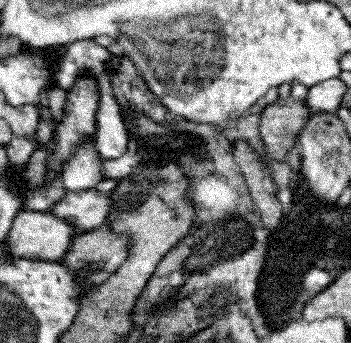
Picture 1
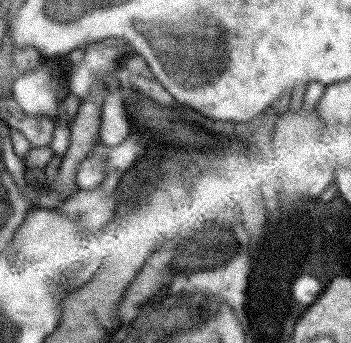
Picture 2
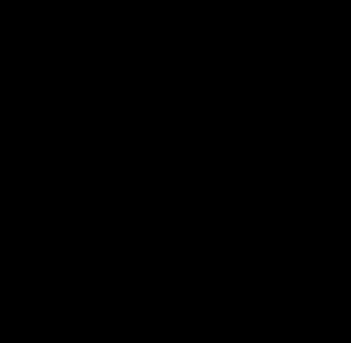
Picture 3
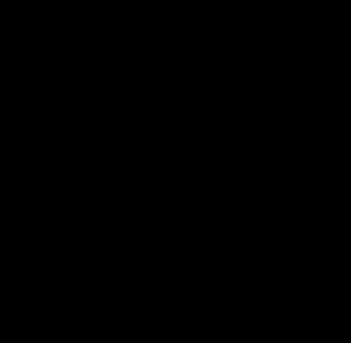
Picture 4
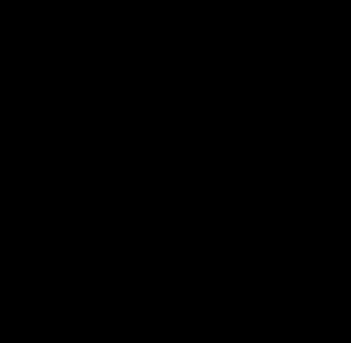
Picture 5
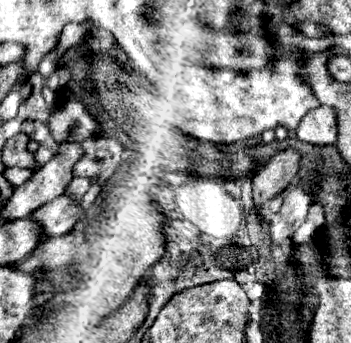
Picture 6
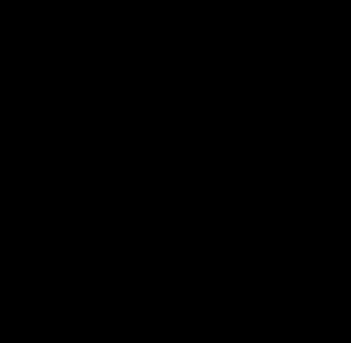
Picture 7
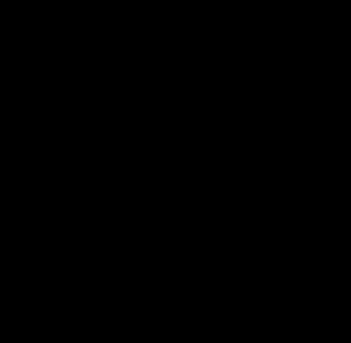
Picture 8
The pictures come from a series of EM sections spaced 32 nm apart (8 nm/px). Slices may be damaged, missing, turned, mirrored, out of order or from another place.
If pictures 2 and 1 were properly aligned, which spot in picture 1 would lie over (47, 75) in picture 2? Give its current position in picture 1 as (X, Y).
(31, 67)

